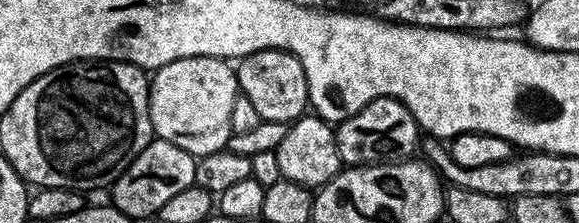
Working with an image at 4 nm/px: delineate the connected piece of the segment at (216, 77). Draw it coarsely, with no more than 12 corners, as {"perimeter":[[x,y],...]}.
{"perimeter":[[190,56],[154,69],[151,131],[196,158],[222,152],[235,68]]}

